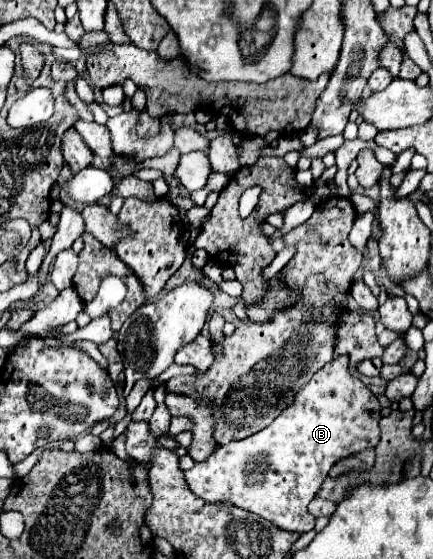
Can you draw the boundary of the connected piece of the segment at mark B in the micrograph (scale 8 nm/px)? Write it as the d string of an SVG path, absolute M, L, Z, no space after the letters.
M347 357L329 361L311 377L311 381L295 395L293 403L269 427L247 439L217 447L207 461L195 463L189 471L185 471L185 481L195 497L207 503L231 503L271 521L271 525L285 531L311 531L315 517L309 515L307 505L317 495L317 489L325 481L331 467L341 459L357 455L365 449L375 449L379 443L379 401L361 379L349 375L347 363Z

